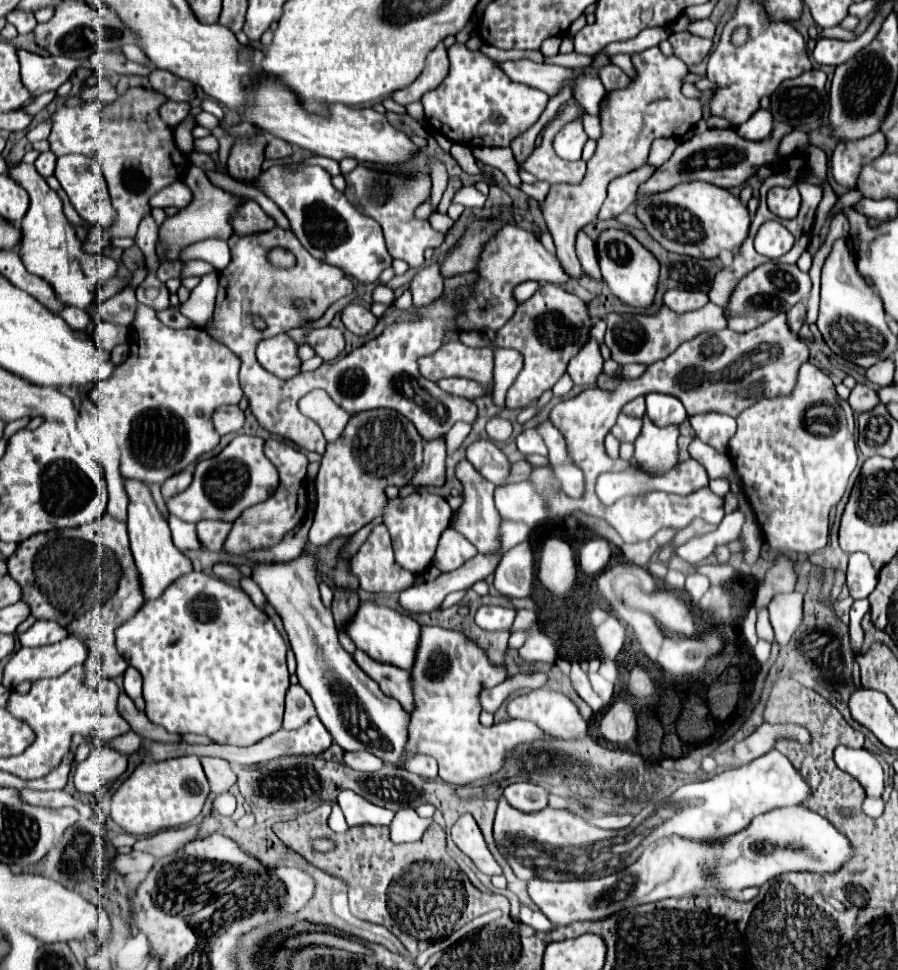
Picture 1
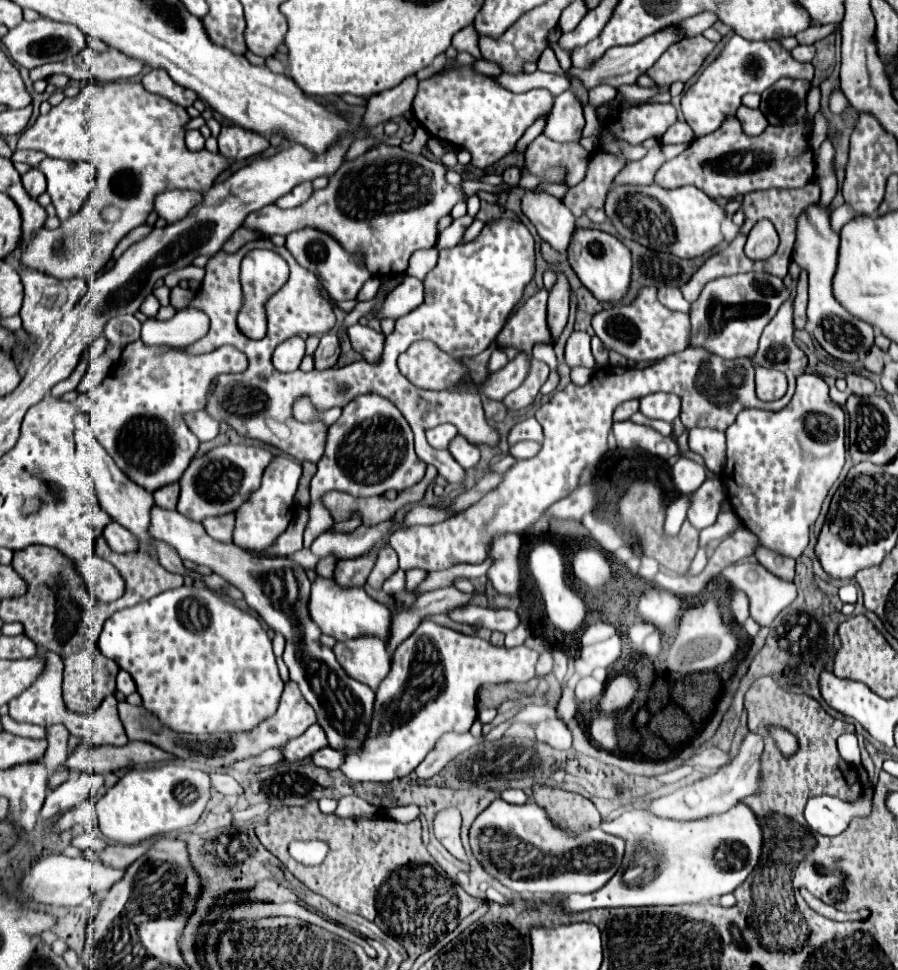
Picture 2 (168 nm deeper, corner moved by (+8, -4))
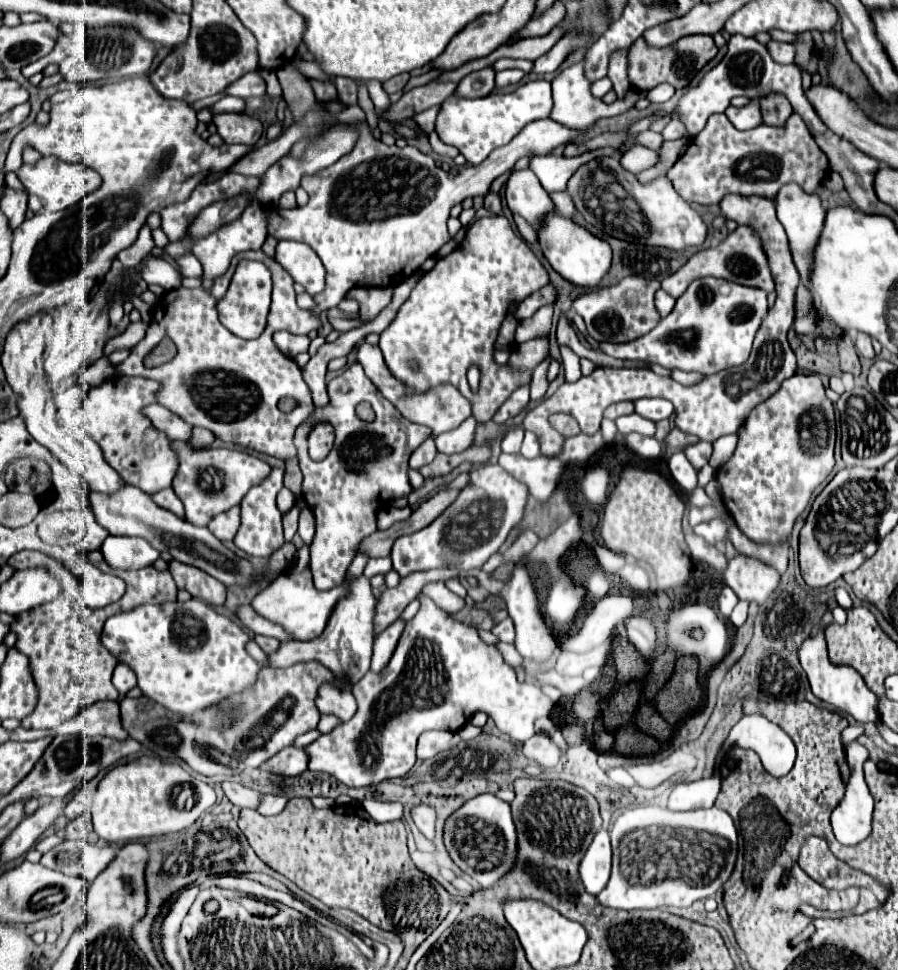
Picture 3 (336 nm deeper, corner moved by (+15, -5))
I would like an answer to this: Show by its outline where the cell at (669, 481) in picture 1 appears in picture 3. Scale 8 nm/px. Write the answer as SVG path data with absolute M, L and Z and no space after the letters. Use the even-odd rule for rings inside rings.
M673 453L669 457L669 471L673 475L673 479L677 481L677 485L681 489L685 489L687 493L691 493L697 487L697 469L689 463L689 459L685 457L685 453Z

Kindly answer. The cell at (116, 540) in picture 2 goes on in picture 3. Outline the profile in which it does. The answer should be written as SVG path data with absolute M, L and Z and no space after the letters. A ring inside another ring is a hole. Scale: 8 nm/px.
M109 535L101 545L101 553L113 569L141 569L159 559L157 549L141 537Z

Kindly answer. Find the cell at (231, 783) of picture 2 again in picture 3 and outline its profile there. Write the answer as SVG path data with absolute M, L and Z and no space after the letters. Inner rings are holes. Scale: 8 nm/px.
M225 781L223 783L223 791L227 795L227 799L237 805L237 807L249 807L249 809L257 809L259 803L261 803L261 793L257 793L255 789L249 789L241 783L231 783L231 781Z

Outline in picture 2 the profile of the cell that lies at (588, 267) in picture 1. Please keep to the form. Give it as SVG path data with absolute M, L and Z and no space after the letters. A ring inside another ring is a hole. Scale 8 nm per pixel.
M528 190L522 198L522 212L536 226L542 240L548 242L556 252L566 256L568 244L576 230L576 218L572 216L572 212L568 212L568 208L560 204L558 198L550 194L534 194L532 190Z

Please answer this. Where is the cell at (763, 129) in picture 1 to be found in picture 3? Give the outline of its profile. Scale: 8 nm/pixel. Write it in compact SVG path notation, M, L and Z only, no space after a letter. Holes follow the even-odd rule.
M751 101L745 107L729 107L725 111L725 115L729 117L729 121L737 127L737 129L753 129L757 125L763 123L761 119L761 107L757 101Z

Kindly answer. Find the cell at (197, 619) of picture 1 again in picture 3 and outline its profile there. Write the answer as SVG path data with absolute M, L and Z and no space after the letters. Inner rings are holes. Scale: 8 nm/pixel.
M195 599L187 603L175 601L165 605L141 605L129 613L113 615L103 629L103 645L111 649L121 663L127 663L135 671L143 695L165 705L179 717L191 717L195 711L205 709L205 705L213 705L233 693L239 693L241 689L247 689L257 679L261 667L247 655L247 641L249 635L235 621L215 613L209 605Z

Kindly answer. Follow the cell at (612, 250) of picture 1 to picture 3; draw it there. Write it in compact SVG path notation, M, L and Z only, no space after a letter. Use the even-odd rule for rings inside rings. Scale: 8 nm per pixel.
M549 213L547 217L543 217L541 229L537 229L537 241L539 241L543 255L551 263L551 267L563 279L567 279L575 285L581 285L585 289L595 287L611 267L611 247L603 239L599 239L593 233L589 233L587 229L583 229L581 225L573 223L571 219L561 217L557 213Z

